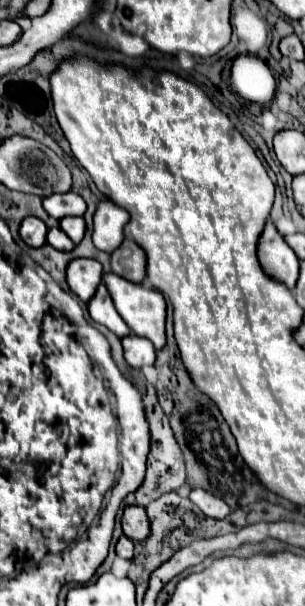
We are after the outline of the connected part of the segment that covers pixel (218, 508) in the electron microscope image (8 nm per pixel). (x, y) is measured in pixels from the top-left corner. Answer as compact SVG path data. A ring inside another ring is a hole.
M194 488L190 492L190 500L208 516L208 518L214 518L214 520L224 520L228 514L230 514L230 508L226 502L222 502L220 498L214 498L212 494L200 490L200 488Z

